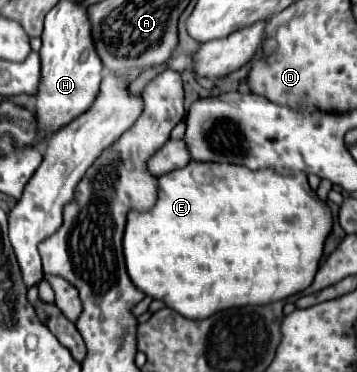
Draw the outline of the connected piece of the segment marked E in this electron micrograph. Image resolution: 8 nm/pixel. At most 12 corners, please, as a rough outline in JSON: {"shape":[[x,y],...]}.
{"shape":[[197,163],[127,213],[131,281],[189,319],[307,289],[331,209]]}

